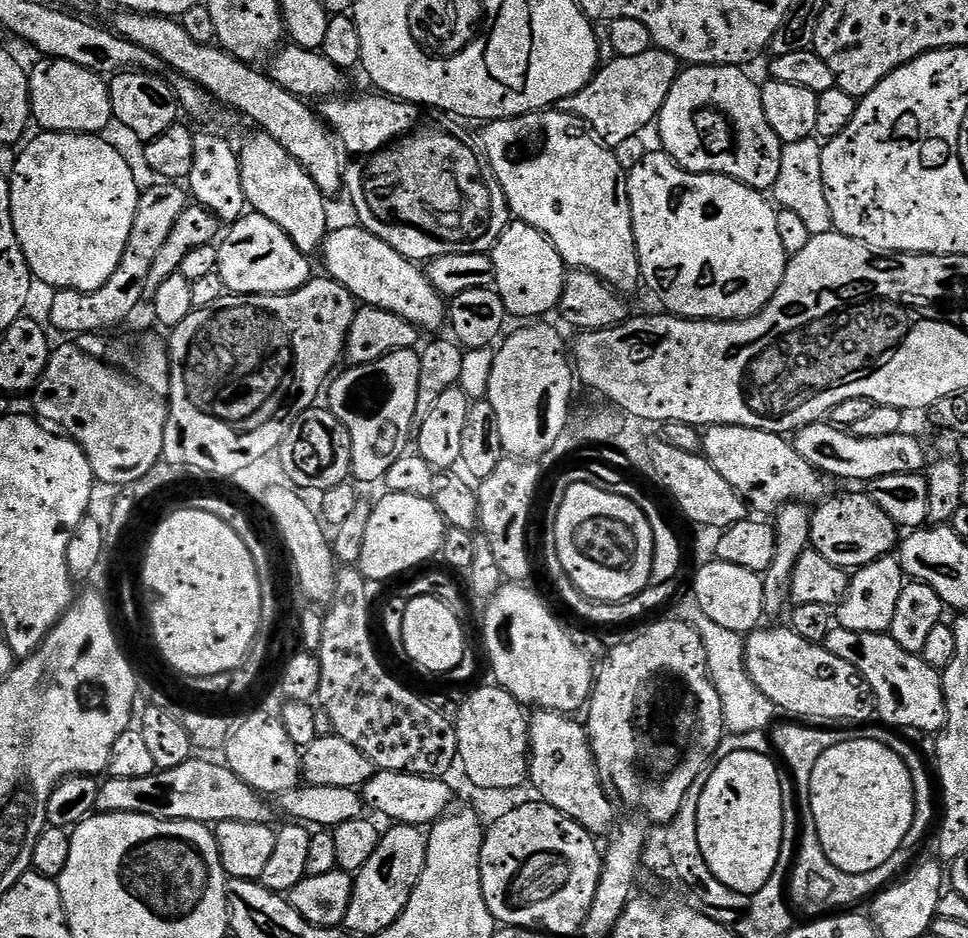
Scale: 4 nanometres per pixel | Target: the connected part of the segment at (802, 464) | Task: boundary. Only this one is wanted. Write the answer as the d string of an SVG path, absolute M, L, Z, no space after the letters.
M713 424L703 433L702 455L711 468L718 470L718 474L734 486L740 499L756 514L774 514L784 504L793 502L820 502L829 491L829 481L778 432Z

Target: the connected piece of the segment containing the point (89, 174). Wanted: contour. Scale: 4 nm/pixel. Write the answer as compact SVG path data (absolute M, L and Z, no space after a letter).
M41 131L36 135L40 136L34 137L32 141L29 139L19 149L16 164L10 173L10 214L14 222L14 234L18 238L18 246L22 246L22 254L26 258L28 268L39 283L41 280L42 283L49 284L52 290L69 288L75 292L93 292L102 286L106 286L106 282L110 282L110 278L116 273L122 262L126 242L130 238L130 226L134 226L134 214L138 210L138 202L142 191L141 185L136 185L136 176L132 173L127 158L110 141L103 140L105 138L103 135L45 131Z

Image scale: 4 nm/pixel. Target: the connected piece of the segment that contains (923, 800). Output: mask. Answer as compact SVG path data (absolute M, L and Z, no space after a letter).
M788 722L788 723L792 723L792 724L780 724L780 723L777 723L775 725L775 727L773 727L771 729L771 732L770 732L770 735L772 735L772 744L773 744L774 747L776 747L776 752L777 753L775 752L775 755L777 757L779 757L779 759L782 761L782 764L783 764L782 759L784 759L784 764L785 765L783 764L783 767L786 769L786 772L787 772L786 767L788 767L788 772L789 772L790 775L792 775L793 782L796 783L796 816L797 816L798 819L800 819L800 846L798 845L798 847L795 849L794 863L791 866L790 879L787 881L786 892L787 892L787 895L790 897L791 907L793 909L795 909L795 911L797 913L799 913L799 911L800 912L805 912L805 914L808 915L808 916L805 916L805 917L808 917L808 918L820 918L820 917L823 917L825 914L836 914L836 913L839 913L841 910L851 909L851 908L848 908L848 907L850 907L851 904L858 903L859 900L866 899L865 901L867 901L869 898L875 897L877 892L881 891L881 889L883 889L885 886L891 885L893 883L893 881L895 881L897 879L897 877L899 877L901 875L901 873L903 873L905 871L905 869L907 869L909 867L909 865L911 865L913 863L912 855L915 854L916 847L918 847L919 844L923 842L924 835L927 834L928 827L930 827L931 824L932 824L932 815L934 815L935 812L936 812L936 815L937 815L937 812L938 812L938 796L937 796L937 793L936 793L936 796L935 796L934 793L932 793L932 784L933 784L933 788L934 788L934 780L933 780L933 777L932 777L932 780L931 780L930 777L928 777L928 764L927 764L926 761L924 761L923 754L920 753L919 750L916 749L915 746L912 745L910 741L903 740L903 738L900 737L900 736L887 737L886 743L890 746L890 750L894 750L898 754L898 758L902 758L902 762L906 762L906 766L912 772L912 781L914 782L914 822L910 822L910 830L909 830L908 833L906 833L906 838L902 842L902 846L898 846L898 850L894 854L894 858L890 858L889 860L887 860L887 862L882 862L882 866L878 866L878 870L870 870L866 874L846 874L846 870L838 870L838 866L834 866L834 862L830 862L830 858L826 858L826 850L822 850L822 842L818 838L818 830L814 826L814 814L810 810L810 778L814 774L814 766L818 762L818 758L822 758L822 754L826 754L826 750L830 750L830 746L838 746L842 742L846 742L850 738L849 733L848 732L839 732L839 730L836 729L836 728L839 728L839 727L836 727L836 726L813 726L811 723L808 723L808 722Z

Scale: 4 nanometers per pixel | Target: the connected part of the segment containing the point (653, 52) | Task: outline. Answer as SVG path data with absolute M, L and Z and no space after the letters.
M653 47L646 54L637 54L634 58L615 57L597 71L591 82L570 101L572 115L579 116L585 125L594 133L597 140L609 148L619 149L619 144L632 140L648 123L655 121L666 102L666 94L670 94L670 86L674 86L676 77L680 75L682 65L666 50Z

